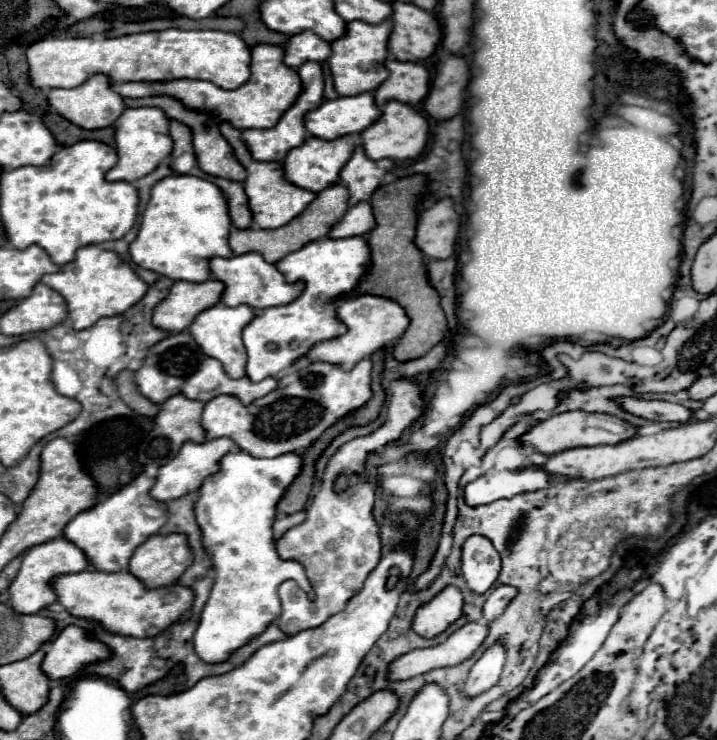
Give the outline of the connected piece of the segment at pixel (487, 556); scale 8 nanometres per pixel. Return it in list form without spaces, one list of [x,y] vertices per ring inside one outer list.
[[[472,536],[462,546],[462,576],[466,586],[478,594],[490,590],[500,574],[500,554],[488,538]]]

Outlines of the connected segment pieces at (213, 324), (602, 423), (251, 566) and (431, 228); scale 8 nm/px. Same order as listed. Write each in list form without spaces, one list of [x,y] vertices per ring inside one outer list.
[[[216,304],[212,308],[200,312],[196,316],[196,320],[186,328],[186,332],[194,338],[194,342],[200,346],[200,350],[206,356],[222,362],[222,366],[230,378],[242,378],[244,376],[244,346],[240,346],[240,326],[244,326],[244,322],[248,322],[248,318],[252,318],[252,314],[256,314],[256,312],[244,304],[234,306],[234,308]]]
[[[564,412],[556,414],[536,426],[532,426],[528,432],[520,436],[520,446],[532,448],[542,454],[558,454],[560,450],[580,448],[580,446],[600,446],[600,444],[616,444],[622,440],[628,440],[634,436],[634,426],[628,422],[610,416],[610,414],[596,414],[596,412]]]
[[[242,450],[230,452],[220,460],[220,470],[208,476],[198,490],[194,516],[202,530],[202,548],[210,550],[214,568],[212,594],[194,634],[194,650],[204,662],[224,662],[228,654],[264,632],[264,626],[280,616],[278,586],[284,580],[294,580],[310,598],[314,596],[304,566],[280,560],[272,540],[276,504],[300,474],[300,464],[300,454],[254,458]]]
[[[442,198],[418,214],[414,244],[424,258],[450,258],[454,252],[458,224],[460,222],[452,198]]]

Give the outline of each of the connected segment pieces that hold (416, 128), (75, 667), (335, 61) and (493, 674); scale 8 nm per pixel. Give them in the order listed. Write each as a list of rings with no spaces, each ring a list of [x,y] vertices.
[[[388,102],[382,108],[382,116],[374,124],[370,124],[366,130],[362,130],[360,138],[362,138],[362,148],[370,160],[380,160],[380,158],[390,158],[396,162],[414,160],[420,156],[420,152],[426,146],[428,122],[412,106],[402,102]]]
[[[70,624],[62,628],[62,632],[52,640],[40,668],[50,680],[62,680],[74,676],[86,664],[108,658],[108,646],[98,640],[88,640],[80,626]]]
[[[386,18],[384,22],[376,26],[368,26],[364,22],[348,22],[346,32],[342,38],[332,42],[332,56],[328,58],[334,90],[338,96],[352,96],[352,94],[362,94],[362,92],[374,92],[384,78],[388,76],[384,68],[384,60],[388,56],[388,34],[392,32],[392,20]]]
[[[494,642],[490,648],[484,650],[484,654],[478,658],[478,662],[472,666],[468,680],[464,684],[464,694],[472,698],[472,694],[482,694],[490,686],[494,686],[502,674],[502,666],[506,662],[506,646],[504,642]]]

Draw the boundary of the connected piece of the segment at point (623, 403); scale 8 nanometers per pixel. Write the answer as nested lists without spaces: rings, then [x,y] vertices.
[[[622,396],[616,400],[616,404],[634,416],[654,420],[654,422],[688,422],[692,416],[690,408],[684,408],[680,404],[664,402],[664,400],[642,400],[632,396]]]

